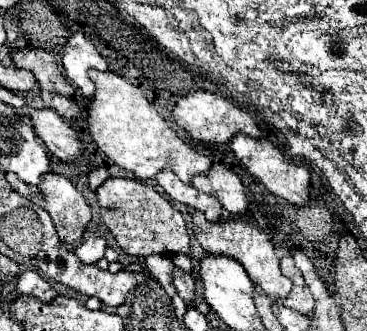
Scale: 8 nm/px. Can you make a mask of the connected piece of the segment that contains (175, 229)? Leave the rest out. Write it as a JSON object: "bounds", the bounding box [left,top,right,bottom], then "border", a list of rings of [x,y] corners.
{"bounds":[96,177,190,255],"border":[[[108,177],[96,191],[100,203],[100,215],[108,231],[114,235],[118,247],[128,255],[190,255],[190,237],[186,231],[184,217],[174,205],[150,185],[140,183],[136,179],[122,179],[122,177]]]}

